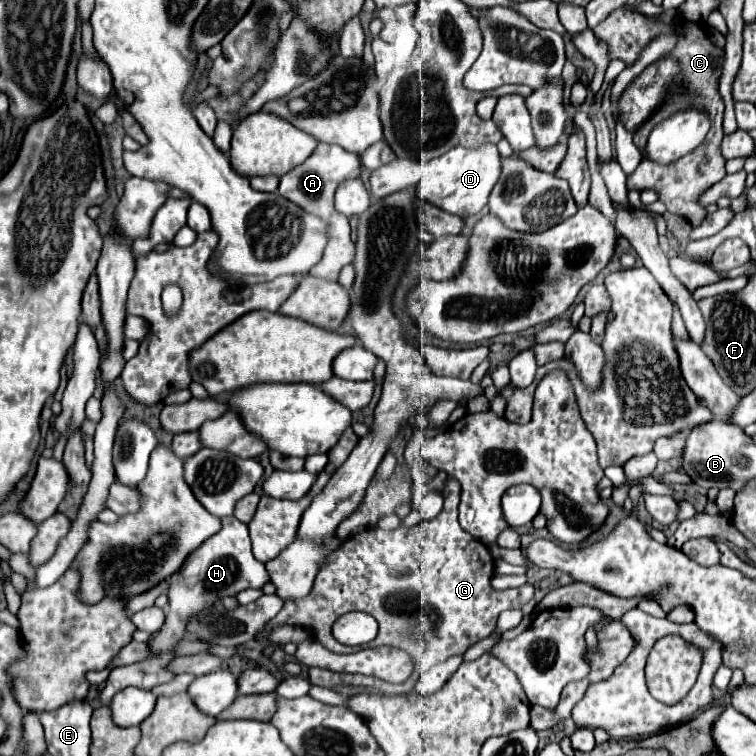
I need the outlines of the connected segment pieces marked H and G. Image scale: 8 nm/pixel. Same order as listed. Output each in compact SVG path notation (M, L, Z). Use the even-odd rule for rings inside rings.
M223 517L221 523L223 523L221 531L215 533L213 537L209 537L199 549L195 549L189 555L189 559L183 563L183 567L171 577L169 591L167 591L169 607L165 613L165 623L159 629L159 633L149 641L151 655L147 659L143 659L141 663L115 667L109 673L109 679L99 695L101 705L109 707L113 695L129 685L135 685L141 689L153 689L157 685L173 681L175 675L169 671L169 663L173 659L177 659L175 647L183 641L187 623L195 615L211 611L215 607L217 599L237 597L239 591L245 591L249 587L263 587L269 581L269 573L267 573L265 565L261 561L257 561L251 553L251 539L249 539L247 525L237 521L235 517Z
M447 481L445 507L431 519L421 521L413 529L397 527L383 531L367 529L351 541L345 541L315 577L307 597L287 600L281 613L270 621L257 639L269 642L269 631L275 625L298 625L311 629L315 639L335 653L355 653L357 647L343 647L333 639L333 623L347 611L365 611L379 623L379 635L367 647L391 645L419 657L419 645L413 639L415 631L423 631L427 639L427 655L445 661L453 655L463 655L469 647L483 641L495 629L501 611L521 609L533 599L533 585L495 591L491 587L493 557L487 547L467 535L457 521L459 483ZM407 607L407 609L403 609Z

